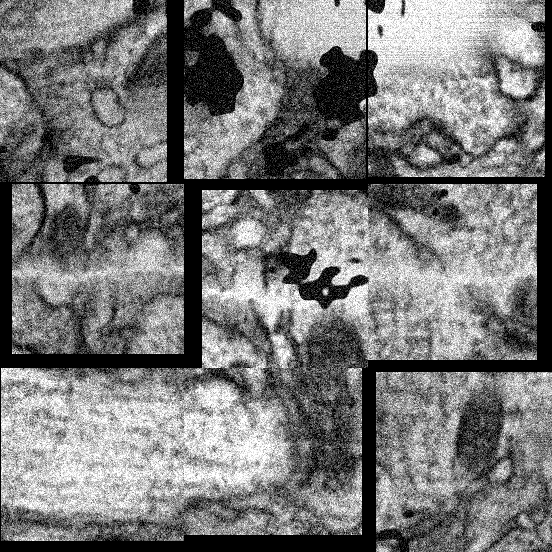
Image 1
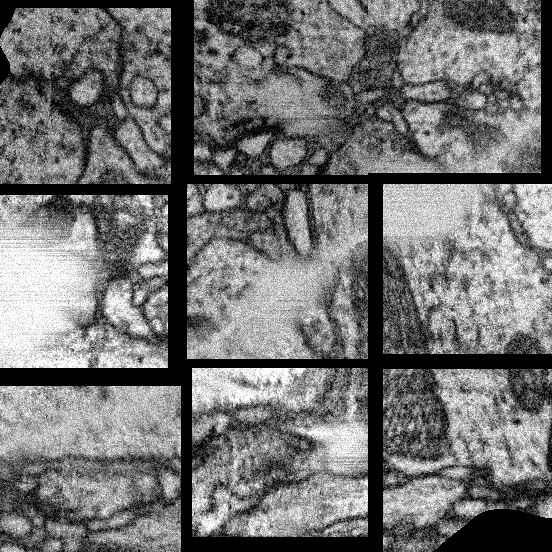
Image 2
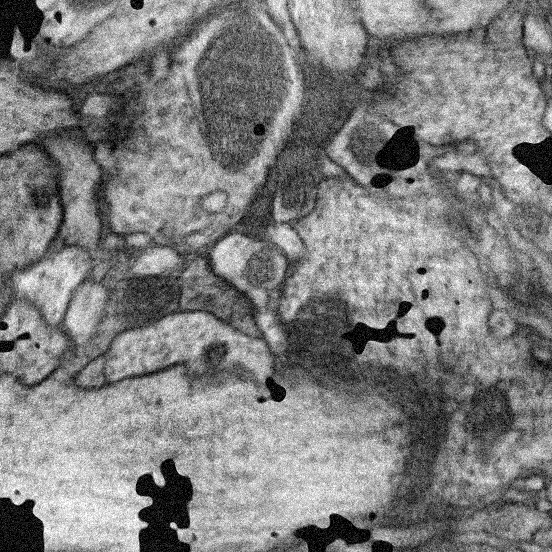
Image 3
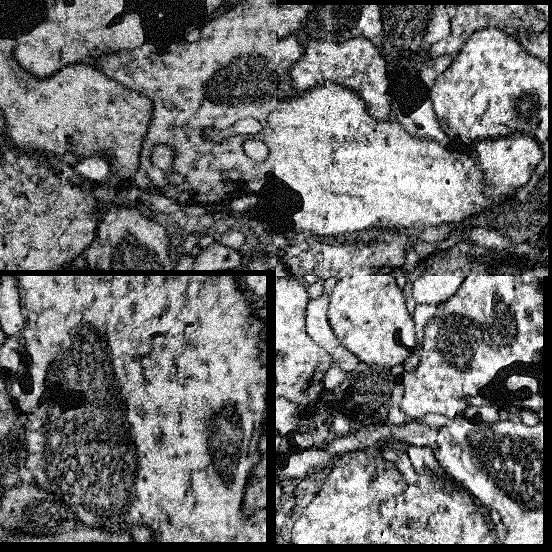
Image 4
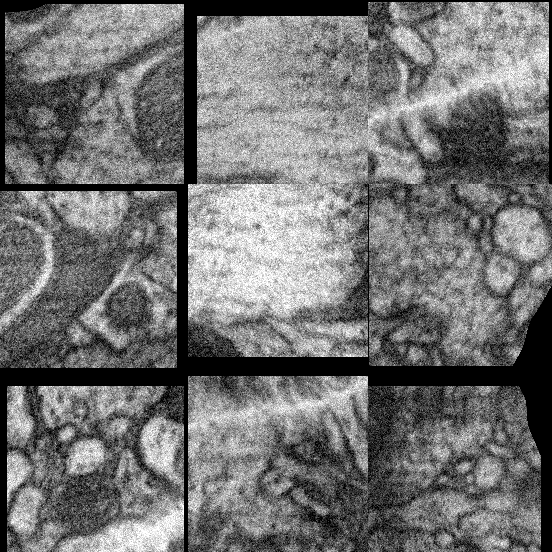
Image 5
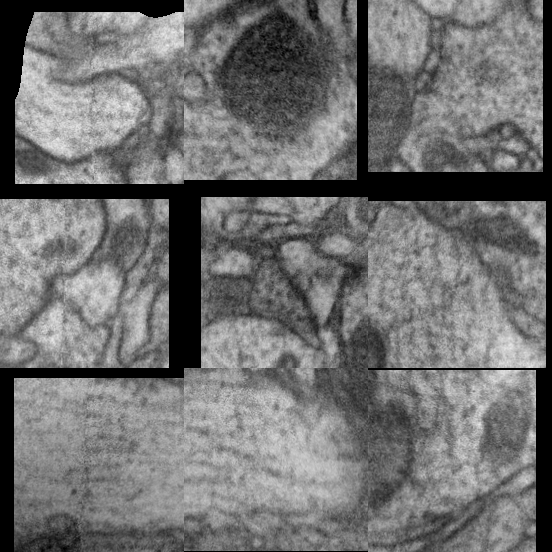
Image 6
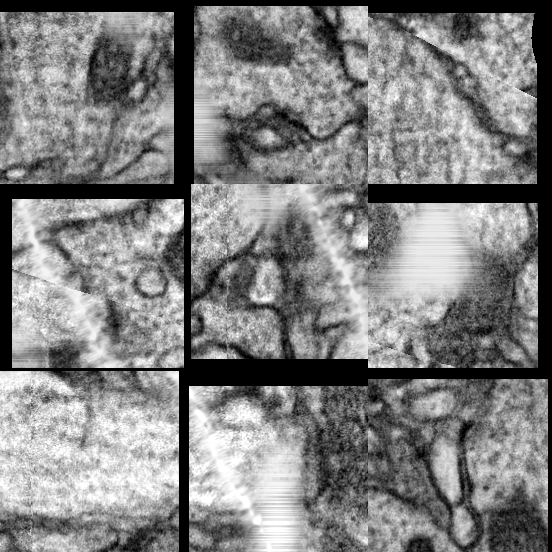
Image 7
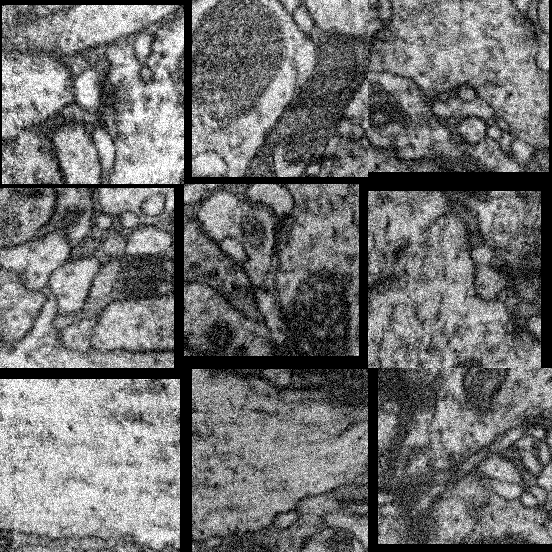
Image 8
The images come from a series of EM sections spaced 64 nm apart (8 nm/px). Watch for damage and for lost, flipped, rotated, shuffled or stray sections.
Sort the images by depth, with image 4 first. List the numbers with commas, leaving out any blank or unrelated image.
4, 2, 7, 1, 6, 8, 3, 5

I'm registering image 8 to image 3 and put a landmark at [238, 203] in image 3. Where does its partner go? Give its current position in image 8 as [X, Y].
[233, 163]

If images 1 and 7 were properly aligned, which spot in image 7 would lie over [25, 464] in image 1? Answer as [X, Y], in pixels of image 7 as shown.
[43, 471]

